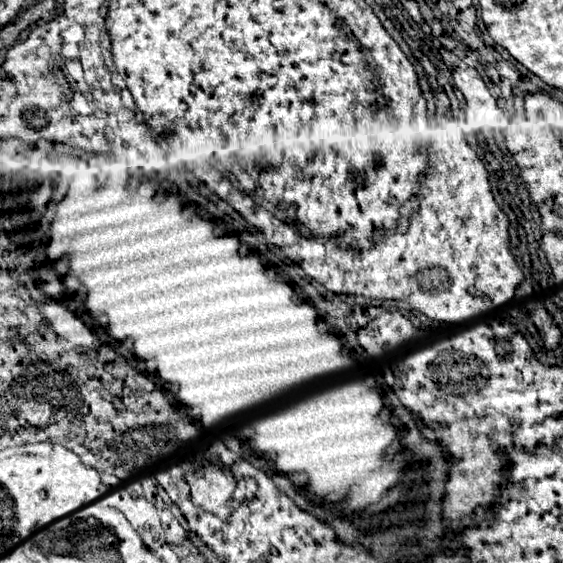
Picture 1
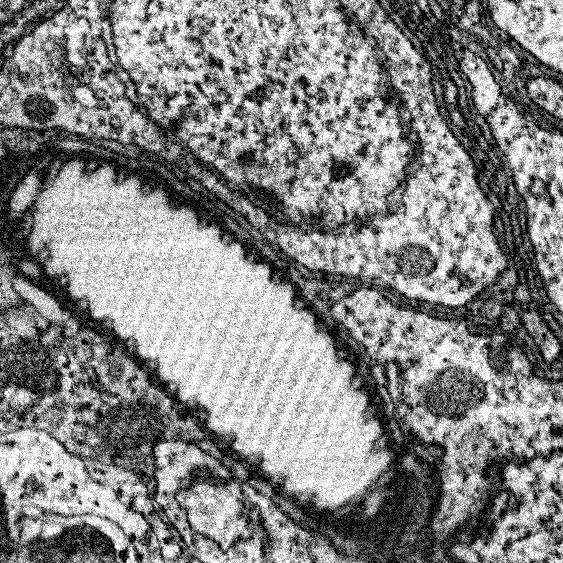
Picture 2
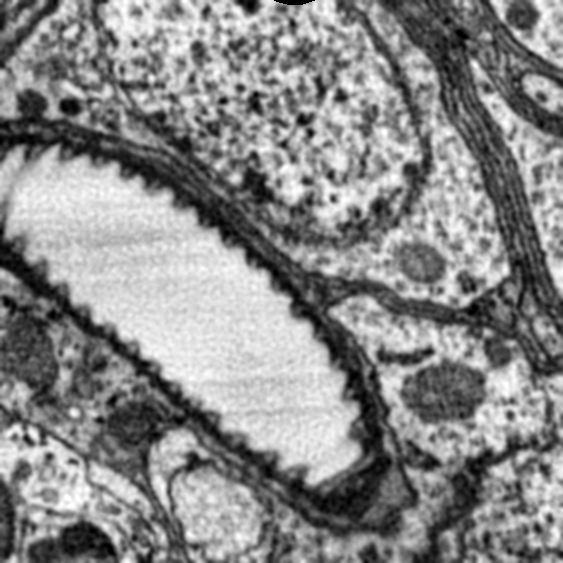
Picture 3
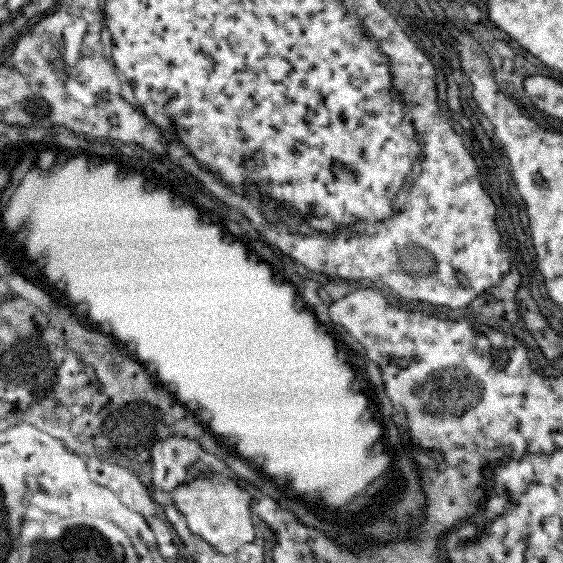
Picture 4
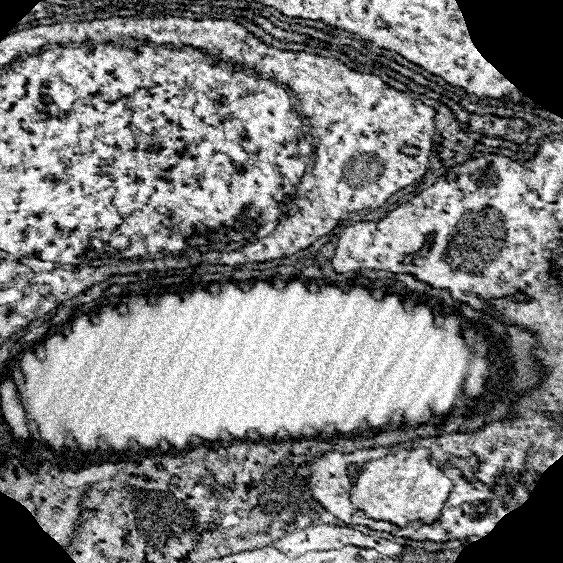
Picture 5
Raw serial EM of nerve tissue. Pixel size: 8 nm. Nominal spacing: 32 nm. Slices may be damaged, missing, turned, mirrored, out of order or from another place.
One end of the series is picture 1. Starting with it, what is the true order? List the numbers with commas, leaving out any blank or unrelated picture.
1, 2, 4, 5, 3

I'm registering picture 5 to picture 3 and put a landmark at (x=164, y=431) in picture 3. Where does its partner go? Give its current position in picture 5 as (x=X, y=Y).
(x=307, y=470)

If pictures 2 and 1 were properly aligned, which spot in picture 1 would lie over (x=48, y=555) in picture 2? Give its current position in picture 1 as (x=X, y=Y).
(x=54, y=546)

